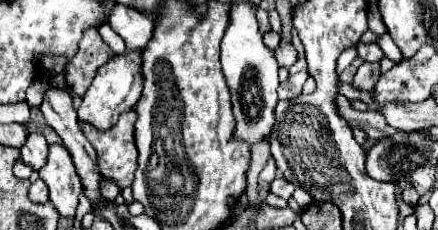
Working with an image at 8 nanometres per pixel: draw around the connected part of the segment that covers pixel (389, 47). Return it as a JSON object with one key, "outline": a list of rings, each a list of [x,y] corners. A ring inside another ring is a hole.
{"outline":[[[385,33],[383,37],[379,37],[379,47],[385,51],[385,57],[389,57],[389,59],[395,61],[395,63],[399,63],[399,61],[403,59],[401,49],[389,39],[389,33]]]}

